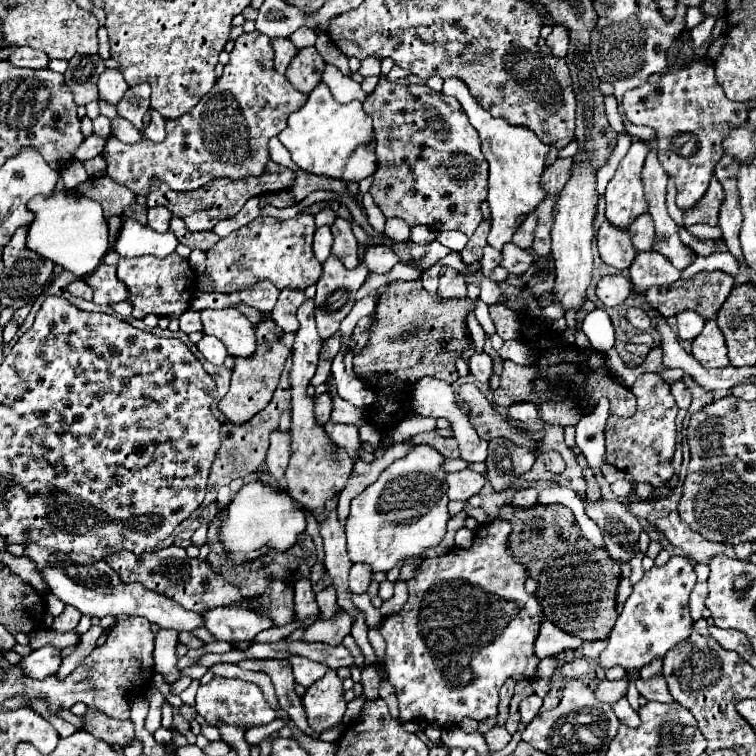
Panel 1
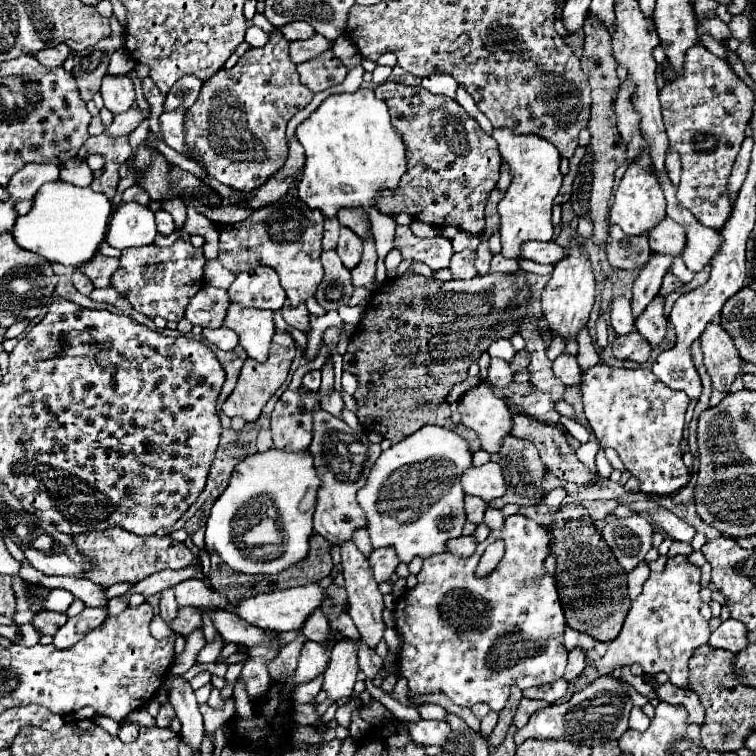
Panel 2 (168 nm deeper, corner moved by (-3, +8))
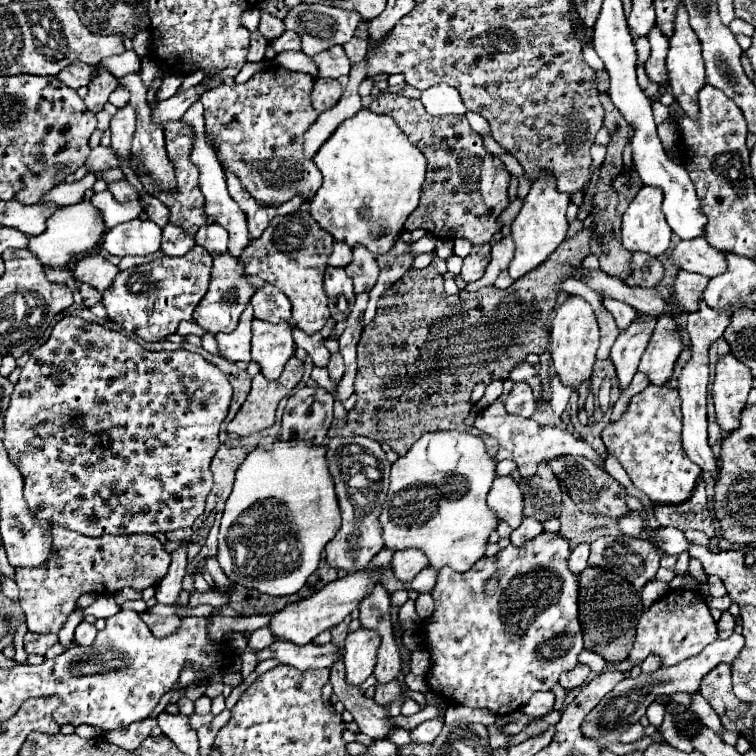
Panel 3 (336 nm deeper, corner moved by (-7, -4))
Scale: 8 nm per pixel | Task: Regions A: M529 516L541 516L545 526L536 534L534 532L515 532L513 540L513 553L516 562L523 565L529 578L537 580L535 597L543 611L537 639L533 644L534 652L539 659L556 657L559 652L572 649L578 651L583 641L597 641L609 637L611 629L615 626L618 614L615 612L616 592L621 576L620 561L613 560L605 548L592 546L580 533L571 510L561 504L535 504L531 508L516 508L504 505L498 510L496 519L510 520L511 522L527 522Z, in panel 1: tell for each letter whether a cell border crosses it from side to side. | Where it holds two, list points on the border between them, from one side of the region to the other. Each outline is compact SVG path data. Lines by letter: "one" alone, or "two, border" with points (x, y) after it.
A: two, border (543, 617), (563, 629), (582, 641)

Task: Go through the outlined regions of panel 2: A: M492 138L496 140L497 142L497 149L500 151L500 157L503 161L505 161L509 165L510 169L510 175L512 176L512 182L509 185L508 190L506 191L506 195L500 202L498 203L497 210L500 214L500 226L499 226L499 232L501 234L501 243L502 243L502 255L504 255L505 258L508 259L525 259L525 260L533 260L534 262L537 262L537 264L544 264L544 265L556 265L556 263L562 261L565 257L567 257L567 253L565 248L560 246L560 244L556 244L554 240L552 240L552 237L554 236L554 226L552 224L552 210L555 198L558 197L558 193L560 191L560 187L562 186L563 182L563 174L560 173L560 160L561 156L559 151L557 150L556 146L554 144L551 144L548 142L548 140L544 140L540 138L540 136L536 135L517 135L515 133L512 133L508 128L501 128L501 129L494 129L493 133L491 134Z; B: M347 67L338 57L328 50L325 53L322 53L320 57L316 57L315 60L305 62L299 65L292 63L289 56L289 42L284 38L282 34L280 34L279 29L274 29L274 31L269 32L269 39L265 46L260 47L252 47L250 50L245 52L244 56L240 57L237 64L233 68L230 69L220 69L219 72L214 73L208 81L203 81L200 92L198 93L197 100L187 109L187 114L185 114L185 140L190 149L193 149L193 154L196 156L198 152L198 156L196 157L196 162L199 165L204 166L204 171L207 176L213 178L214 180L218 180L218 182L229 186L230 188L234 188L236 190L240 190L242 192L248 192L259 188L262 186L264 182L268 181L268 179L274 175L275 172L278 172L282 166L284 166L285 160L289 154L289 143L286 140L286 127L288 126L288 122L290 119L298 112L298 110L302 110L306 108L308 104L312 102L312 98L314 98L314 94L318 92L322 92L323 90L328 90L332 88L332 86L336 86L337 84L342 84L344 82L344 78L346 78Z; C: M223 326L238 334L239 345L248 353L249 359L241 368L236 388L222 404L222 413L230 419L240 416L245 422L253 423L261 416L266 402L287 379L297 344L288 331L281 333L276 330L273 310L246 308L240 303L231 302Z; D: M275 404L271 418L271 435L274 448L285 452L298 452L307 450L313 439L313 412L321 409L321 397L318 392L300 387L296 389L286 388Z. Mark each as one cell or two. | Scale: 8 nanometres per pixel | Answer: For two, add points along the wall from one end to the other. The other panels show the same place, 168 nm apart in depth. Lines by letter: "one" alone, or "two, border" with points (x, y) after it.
A: two, border (551, 240), (528, 241), (520, 249), (521, 258)
B: two, border (297, 65), (296, 69), (299, 79), (314, 93)
C: two, border (276, 330), (271, 339), (267, 358), (263, 362), (253, 358), (249, 359)
D: one

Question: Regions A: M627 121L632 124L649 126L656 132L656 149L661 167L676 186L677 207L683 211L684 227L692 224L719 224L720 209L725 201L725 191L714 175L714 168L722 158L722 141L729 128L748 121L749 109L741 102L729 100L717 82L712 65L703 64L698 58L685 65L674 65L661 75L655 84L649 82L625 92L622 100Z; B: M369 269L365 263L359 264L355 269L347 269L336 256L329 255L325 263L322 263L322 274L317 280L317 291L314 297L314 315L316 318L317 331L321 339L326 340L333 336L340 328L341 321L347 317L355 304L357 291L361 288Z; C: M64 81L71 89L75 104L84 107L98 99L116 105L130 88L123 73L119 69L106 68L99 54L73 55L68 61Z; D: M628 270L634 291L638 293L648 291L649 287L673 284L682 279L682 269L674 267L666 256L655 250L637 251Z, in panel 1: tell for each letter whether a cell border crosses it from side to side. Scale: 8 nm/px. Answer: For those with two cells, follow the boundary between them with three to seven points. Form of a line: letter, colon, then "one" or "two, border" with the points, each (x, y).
A: two, border (714, 175), (709, 179), (704, 193), (691, 207), (684, 210)
B: one
C: two, border (105, 66), (96, 81), (98, 98)
D: one

